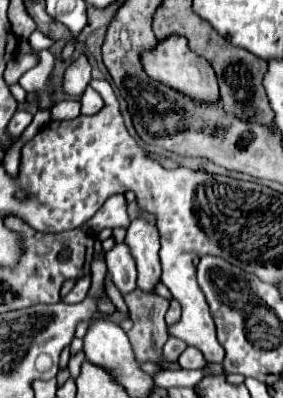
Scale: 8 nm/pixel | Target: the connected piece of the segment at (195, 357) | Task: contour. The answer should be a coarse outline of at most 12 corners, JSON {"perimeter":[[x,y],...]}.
{"perimeter":[[188,346],[179,357],[183,369],[199,369],[205,357],[197,348]]}

